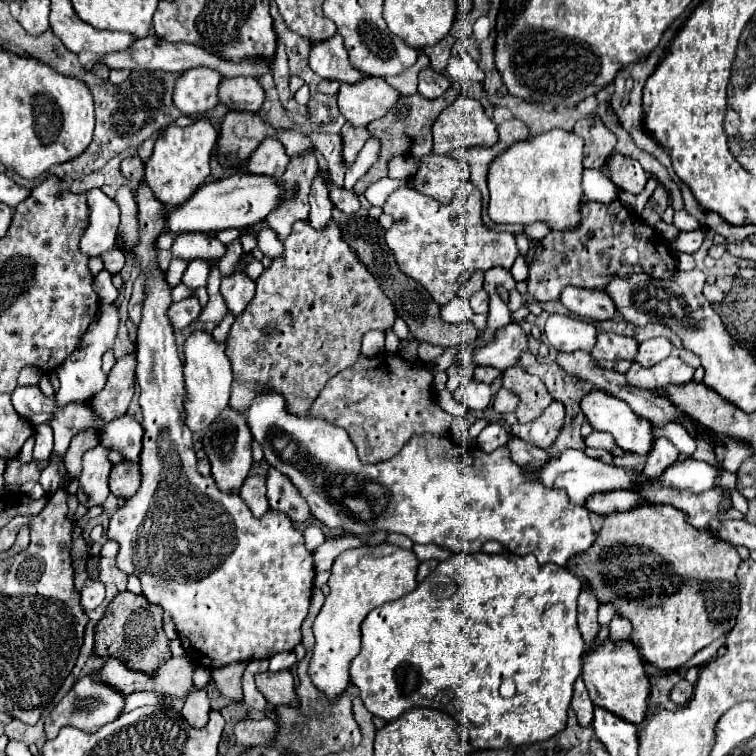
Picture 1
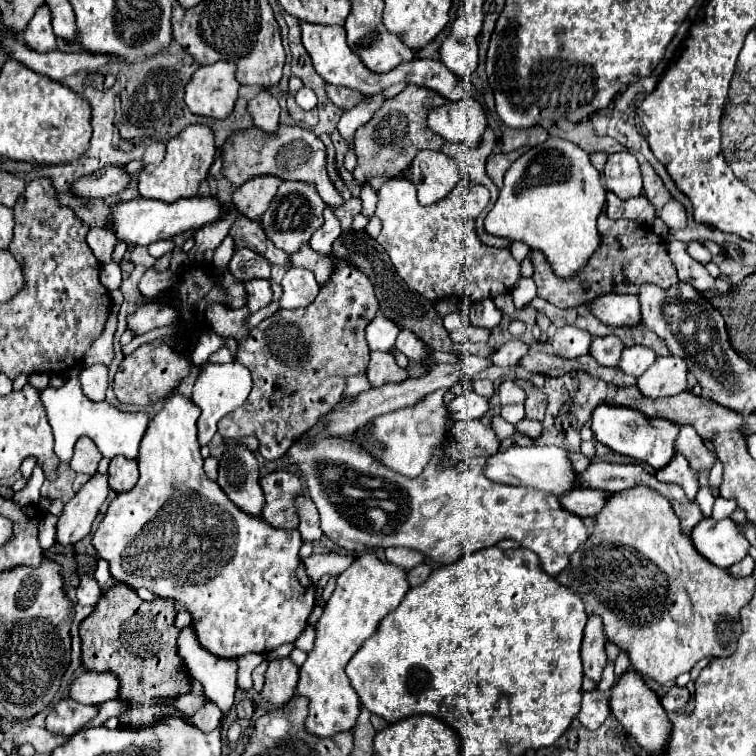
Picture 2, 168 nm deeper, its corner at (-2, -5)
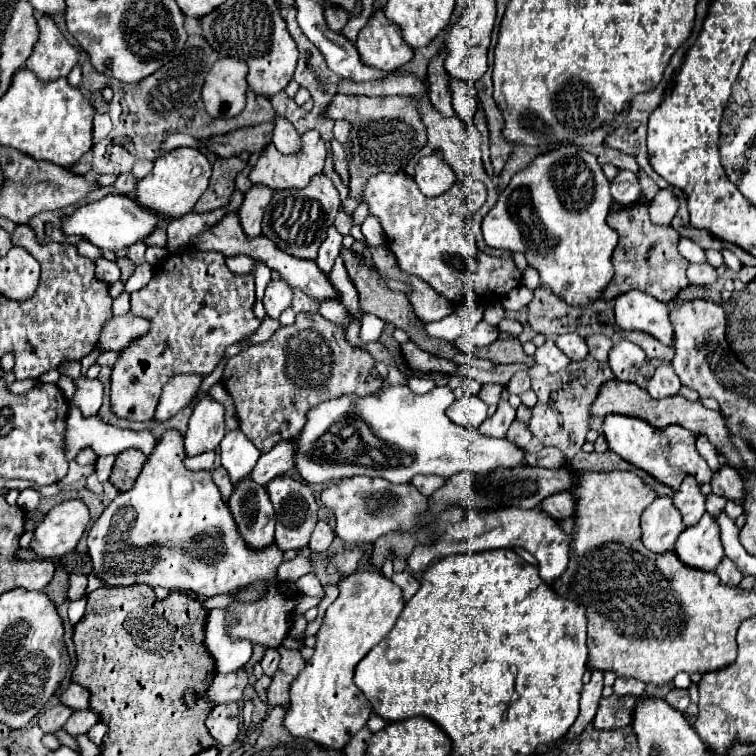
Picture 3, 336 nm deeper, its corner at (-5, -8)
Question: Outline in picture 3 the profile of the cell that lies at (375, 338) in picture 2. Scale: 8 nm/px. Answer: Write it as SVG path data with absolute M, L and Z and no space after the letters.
M364 314L362 316L362 330L360 330L360 336L362 340L378 340L380 334L382 334L382 328L384 328L384 322L374 316L374 314Z

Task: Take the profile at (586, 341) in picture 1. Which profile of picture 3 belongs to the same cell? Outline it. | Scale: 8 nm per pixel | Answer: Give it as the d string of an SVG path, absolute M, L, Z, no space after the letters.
M562 334L556 338L556 344L560 346L560 350L570 358L570 360L584 360L588 356L588 348L584 338L580 336L570 336L570 334Z

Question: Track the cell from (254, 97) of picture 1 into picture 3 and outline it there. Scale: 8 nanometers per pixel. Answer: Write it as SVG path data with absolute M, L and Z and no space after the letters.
M276 116L276 128L274 128L272 142L278 148L278 152L282 152L282 154L298 154L302 150L300 134L282 116Z

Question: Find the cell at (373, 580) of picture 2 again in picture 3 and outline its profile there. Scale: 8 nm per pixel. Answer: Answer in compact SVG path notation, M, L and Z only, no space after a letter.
M358 570L350 576L344 576L338 584L338 590L340 590L340 596L326 610L324 622L316 634L314 656L306 662L304 670L294 678L294 684L290 688L290 704L284 714L284 726L292 736L308 738L328 750L344 750L350 738L360 728L366 726L368 716L372 714L372 706L354 684L354 668L392 630L392 626L396 624L404 608L402 590L392 580L386 580L380 572L360 572Z

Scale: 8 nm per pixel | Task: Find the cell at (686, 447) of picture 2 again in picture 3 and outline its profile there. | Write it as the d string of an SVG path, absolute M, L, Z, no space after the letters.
M722 466L722 470L718 474L712 476L712 490L718 496L724 496L726 500L742 500L744 498L744 488L742 488L742 480L738 476L738 472L730 466Z

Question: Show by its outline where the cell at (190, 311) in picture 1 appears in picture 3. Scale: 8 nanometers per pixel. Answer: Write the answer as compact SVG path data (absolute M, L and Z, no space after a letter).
M132 312L122 316L112 316L98 336L98 342L94 348L108 352L108 350L122 350L126 344L130 344L134 338L146 334L150 328L150 322L146 322L140 316L134 316Z

